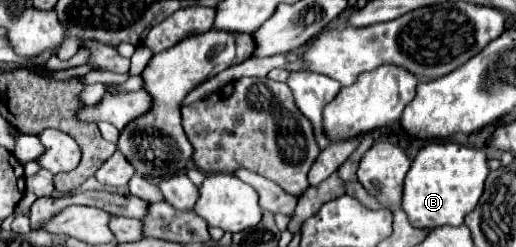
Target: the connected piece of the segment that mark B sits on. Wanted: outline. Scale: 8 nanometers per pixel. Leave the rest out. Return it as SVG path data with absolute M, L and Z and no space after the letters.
M430 142L416 154L402 190L402 210L416 228L436 228L436 226L460 226L466 214L478 204L484 180L488 176L486 154L478 148L468 148L462 144L438 144Z

